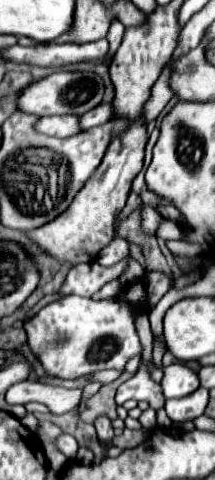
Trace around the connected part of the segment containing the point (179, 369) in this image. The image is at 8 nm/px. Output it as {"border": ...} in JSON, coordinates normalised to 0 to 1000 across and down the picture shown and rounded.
{"border":[[[795,758],[758,767],[749,813],[767,829],[860,829],[916,808],[926,808],[926,788],[888,767],[851,758]]]}

